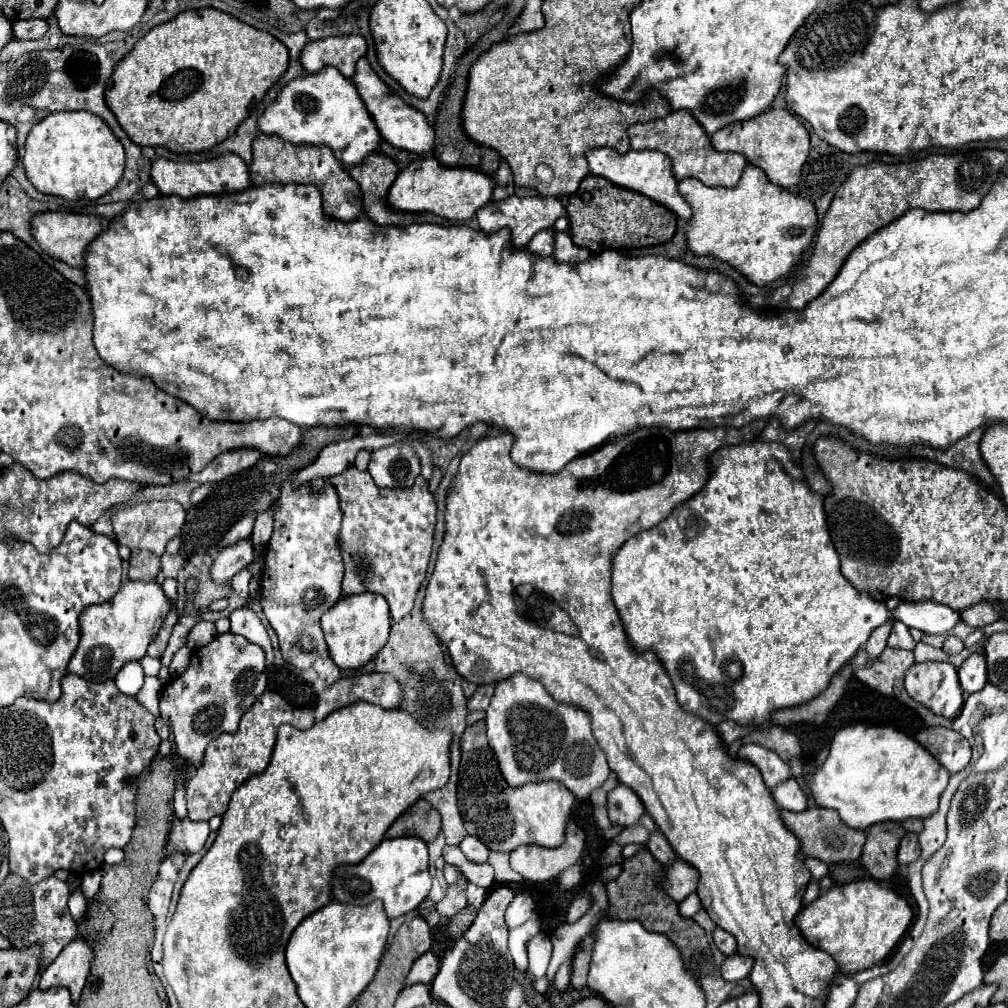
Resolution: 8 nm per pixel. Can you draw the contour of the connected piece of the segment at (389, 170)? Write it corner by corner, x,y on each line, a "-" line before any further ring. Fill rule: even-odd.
371,152
367,160
363,160
359,166
343,166
361,186
361,192
363,192
363,210
365,214
369,214
369,218
379,224
379,226
407,226
407,224
419,224
419,222
427,222
427,224
441,224
441,226
451,226
451,222
447,222
445,218
441,216
435,216
435,214
407,214
407,212
395,212
387,206
387,192
393,184
393,180
397,178
399,174
399,168
397,164
385,156
385,154
379,154
379,152

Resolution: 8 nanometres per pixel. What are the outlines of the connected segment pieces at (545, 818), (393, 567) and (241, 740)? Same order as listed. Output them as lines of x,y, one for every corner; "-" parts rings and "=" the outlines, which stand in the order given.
485,720
469,724
461,738
461,766
459,766
459,810
465,820
465,828
471,836
477,836
491,850
511,852
521,844
539,844
555,848
563,842
565,824
573,816
577,806
575,794
571,794
561,782
531,782
521,788
507,786
495,754
487,744
=
349,466
341,474
309,480
309,488
313,492
323,492
325,486
335,488
339,508
343,510
343,524
339,532
339,548
345,562
343,594
381,594
389,602
393,622
399,622
413,608
417,590
425,580
433,546
437,502
429,492
427,480
419,476
409,490
383,490
375,486
369,472
=
265,690
261,698
255,700
251,710
243,714
237,732
233,734
221,734
215,738
203,756
203,762
199,770
189,778
187,782
187,808
189,808
189,820
209,820
213,816
223,816
227,810
227,804
231,800
231,794
251,776
263,772
269,764
275,736
281,724
291,724
293,728
311,728
315,722
313,710
309,708
295,708
287,700
283,700
277,692

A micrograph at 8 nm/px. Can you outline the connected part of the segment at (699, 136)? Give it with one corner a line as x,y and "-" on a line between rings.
687,110
669,112
665,118
657,118
651,122
633,124
627,132
631,150
657,150
661,154
667,154
671,158
673,174
677,180
697,178
707,186
735,186
741,178
743,168
747,166
747,160
741,154
713,150
709,136
701,128
701,124
691,114
687,114

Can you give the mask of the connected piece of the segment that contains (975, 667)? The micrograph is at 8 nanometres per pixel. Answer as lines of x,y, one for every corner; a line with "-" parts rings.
973,652
959,668
959,680
967,694
981,690
987,684
987,664
985,656

